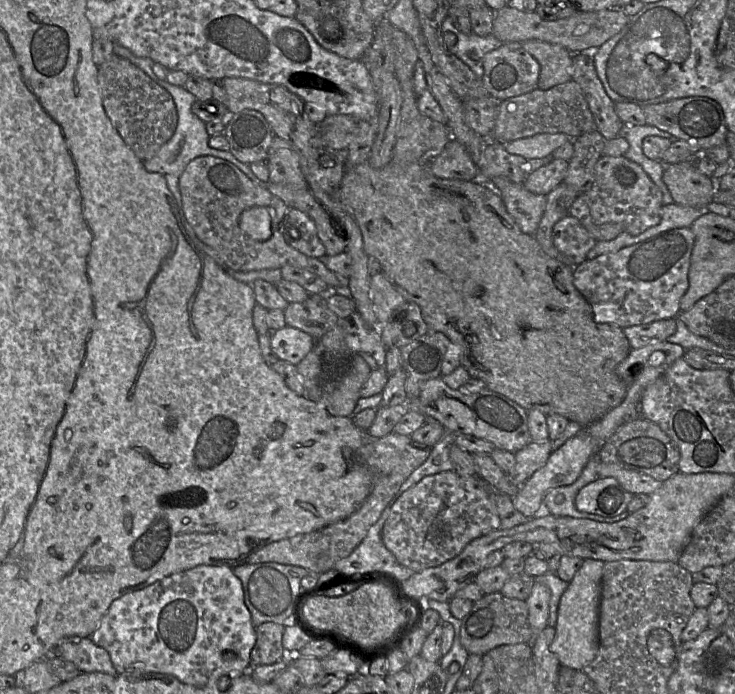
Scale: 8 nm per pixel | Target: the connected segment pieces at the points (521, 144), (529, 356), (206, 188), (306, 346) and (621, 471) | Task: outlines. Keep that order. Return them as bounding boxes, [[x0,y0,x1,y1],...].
[[502,133,572,160],[339,161,631,427],[179,156,348,290],[271,326,315,366],[597,459,662,495]]

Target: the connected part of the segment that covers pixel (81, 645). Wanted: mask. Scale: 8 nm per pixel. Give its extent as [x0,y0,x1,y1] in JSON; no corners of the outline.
[53,637,119,674]

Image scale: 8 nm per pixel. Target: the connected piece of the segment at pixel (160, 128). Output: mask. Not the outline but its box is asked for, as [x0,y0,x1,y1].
[97,54,177,161]

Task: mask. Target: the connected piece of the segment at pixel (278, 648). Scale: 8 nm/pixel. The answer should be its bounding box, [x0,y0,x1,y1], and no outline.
[250,622,287,668]

